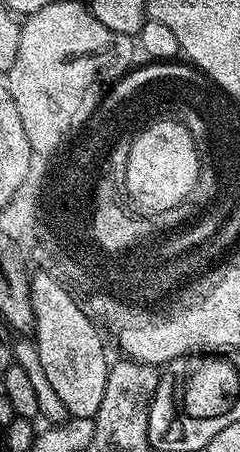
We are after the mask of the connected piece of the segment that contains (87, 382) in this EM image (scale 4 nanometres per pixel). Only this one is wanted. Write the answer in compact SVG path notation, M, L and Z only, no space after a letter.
M34 271L30 284L31 308L35 311L36 322L33 341L38 348L44 373L72 419L93 419L103 402L110 366L102 331L47 271Z

